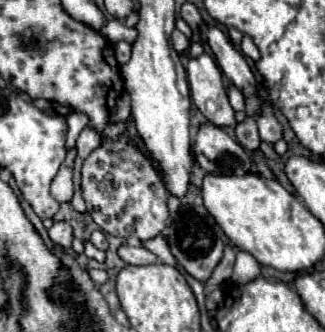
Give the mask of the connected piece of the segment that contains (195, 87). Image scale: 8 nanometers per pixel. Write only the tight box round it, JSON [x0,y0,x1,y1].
[188,54,236,126]

